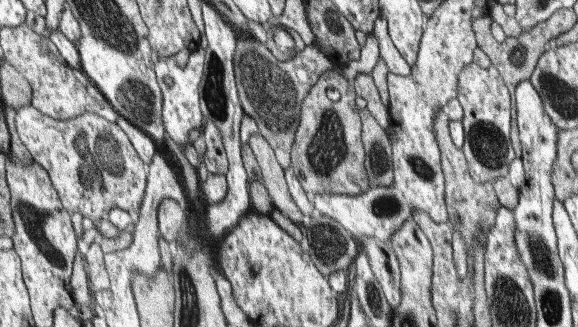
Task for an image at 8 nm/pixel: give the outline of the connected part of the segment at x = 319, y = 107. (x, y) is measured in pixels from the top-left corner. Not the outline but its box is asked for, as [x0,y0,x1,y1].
[290,68,371,196]

